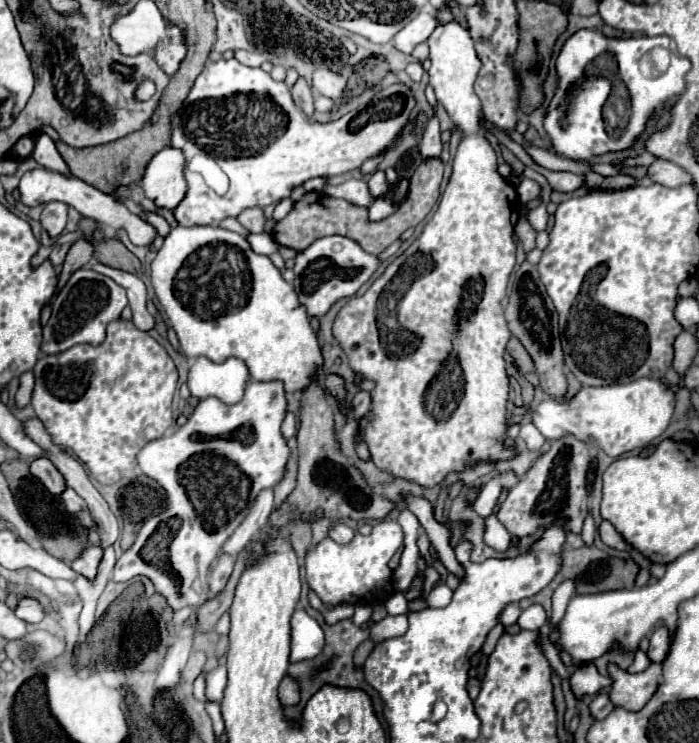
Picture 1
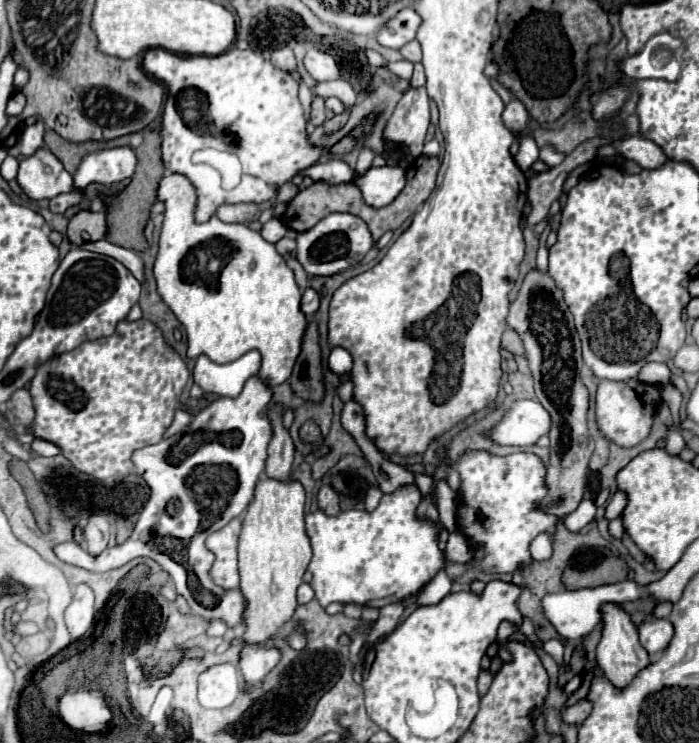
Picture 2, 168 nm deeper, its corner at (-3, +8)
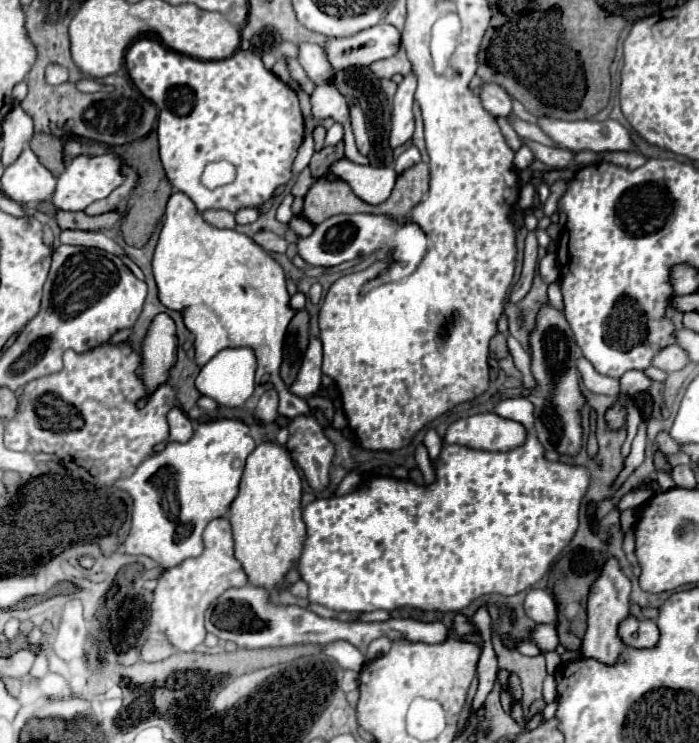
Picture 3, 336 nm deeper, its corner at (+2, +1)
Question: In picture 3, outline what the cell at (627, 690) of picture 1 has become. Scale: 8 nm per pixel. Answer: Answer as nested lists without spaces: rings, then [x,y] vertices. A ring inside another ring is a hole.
[[[607,556],[599,578],[593,582],[591,592],[589,592],[589,600],[587,600],[587,632],[583,636],[583,646],[581,646],[581,654],[589,656],[589,658],[597,658],[605,664],[613,664],[621,652],[621,648],[625,646],[621,642],[621,638],[617,636],[617,624],[629,616],[629,594],[631,594],[631,582],[629,578],[621,572],[619,568],[619,560],[613,556]]]

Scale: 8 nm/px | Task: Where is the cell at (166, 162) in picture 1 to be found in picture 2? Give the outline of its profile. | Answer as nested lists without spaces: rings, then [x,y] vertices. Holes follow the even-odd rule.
[[[168,173],[160,179],[158,199],[164,203],[166,211],[158,243],[158,257],[154,263],[154,277],[160,297],[188,333],[188,357],[196,359],[198,355],[206,355],[216,363],[230,363],[244,351],[258,349],[262,355],[260,377],[264,383],[274,387],[288,381],[294,369],[294,361],[302,351],[302,337],[306,333],[308,321],[300,309],[302,291],[296,285],[294,273],[286,265],[284,257],[272,243],[264,241],[258,231],[252,231],[246,225],[224,223],[218,217],[198,225],[194,221],[196,189],[190,179],[180,173]],[[222,259],[230,259],[224,269]]]

